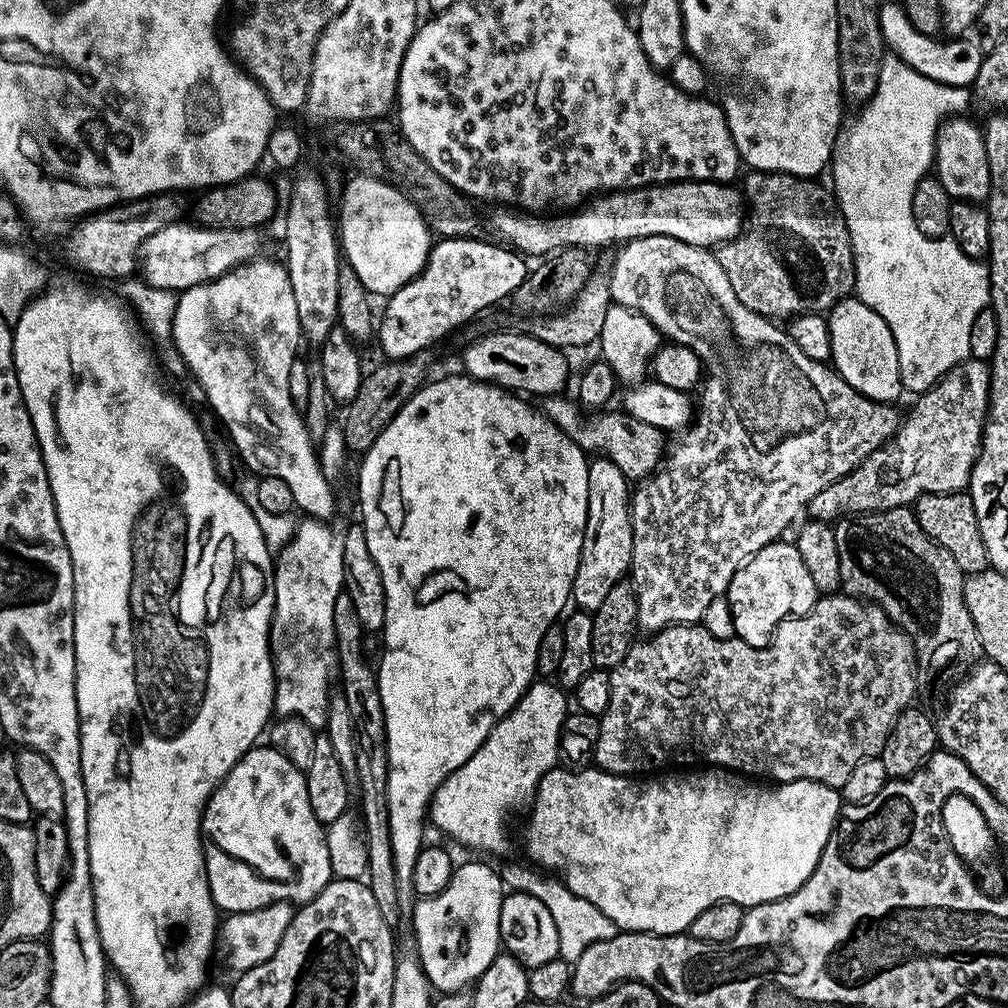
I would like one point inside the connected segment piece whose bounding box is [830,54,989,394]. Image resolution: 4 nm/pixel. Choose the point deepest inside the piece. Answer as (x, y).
(929, 293)

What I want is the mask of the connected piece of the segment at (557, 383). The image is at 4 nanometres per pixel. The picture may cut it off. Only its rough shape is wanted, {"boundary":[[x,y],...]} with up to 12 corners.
{"boundary":[[520,332],[480,336],[464,352],[474,380],[537,398],[568,380],[561,349]]}

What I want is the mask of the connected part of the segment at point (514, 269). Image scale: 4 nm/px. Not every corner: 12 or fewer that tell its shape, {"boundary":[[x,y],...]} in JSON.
{"boundary":[[440,238],[378,320],[389,361],[406,359],[507,301],[521,253]]}

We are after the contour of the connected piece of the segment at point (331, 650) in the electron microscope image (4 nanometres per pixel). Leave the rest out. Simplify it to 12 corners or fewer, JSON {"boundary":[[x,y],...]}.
{"boundary":[[304,518],[274,560],[274,712],[320,730],[343,535]]}

